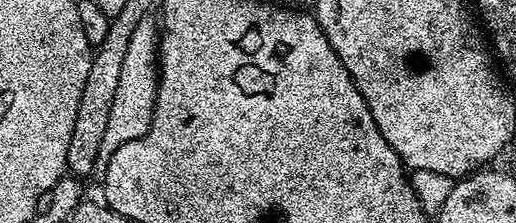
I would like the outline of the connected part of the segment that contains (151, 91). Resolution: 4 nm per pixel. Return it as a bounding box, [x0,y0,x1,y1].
[95,18,159,178]

